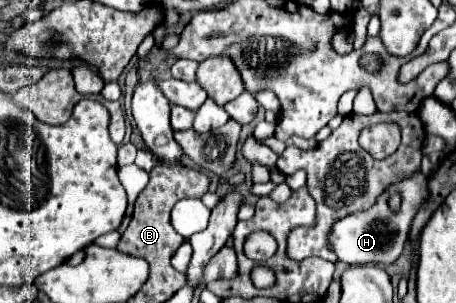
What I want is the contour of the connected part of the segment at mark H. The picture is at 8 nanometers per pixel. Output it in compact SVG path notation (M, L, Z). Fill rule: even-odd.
M418 171L410 179L402 179L394 185L390 185L384 191L384 195L378 197L378 201L372 209L352 213L352 215L336 221L332 235L330 235L330 243L332 243L332 249L336 251L338 259L344 263L350 263L350 265L354 265L354 263L380 263L380 265L394 263L404 249L404 241L410 231L410 221L426 197L428 197L426 195L426 175L422 175ZM396 191L402 195L402 207L398 213L392 213L388 209L386 201Z

